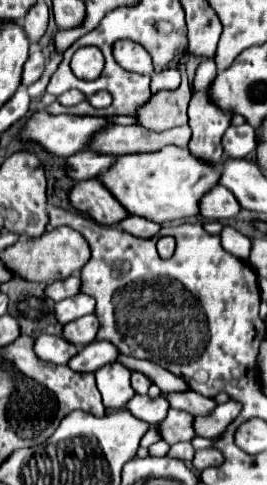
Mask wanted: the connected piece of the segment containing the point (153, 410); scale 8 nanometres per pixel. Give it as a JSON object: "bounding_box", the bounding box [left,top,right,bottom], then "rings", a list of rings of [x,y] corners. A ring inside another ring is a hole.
{"bounding_box":[125,394,169,424],"rings":[[[135,394],[135,396],[131,398],[131,402],[125,404],[125,408],[131,410],[133,416],[137,416],[139,420],[143,420],[143,422],[147,422],[147,424],[159,424],[159,422],[165,418],[165,414],[167,414],[169,404],[167,404],[167,400],[161,398],[161,396],[153,400],[153,398],[149,398],[149,396],[139,396],[139,394]]]}

